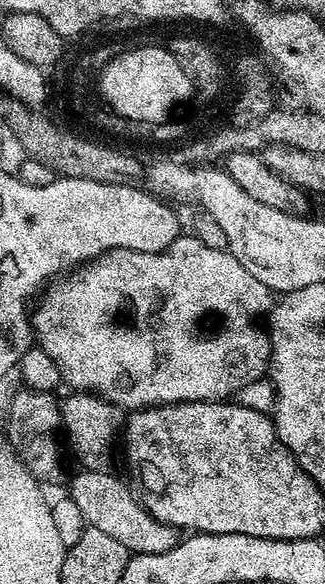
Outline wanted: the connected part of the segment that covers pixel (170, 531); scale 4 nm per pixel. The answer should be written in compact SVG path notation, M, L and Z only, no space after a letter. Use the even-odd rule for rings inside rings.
M80 471L72 481L72 501L84 516L85 526L118 539L118 543L122 543L122 547L126 547L132 555L173 549L178 542L178 530L173 525L154 519L134 489L133 493L131 487L122 478L115 477L112 471Z

